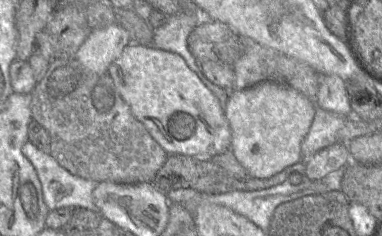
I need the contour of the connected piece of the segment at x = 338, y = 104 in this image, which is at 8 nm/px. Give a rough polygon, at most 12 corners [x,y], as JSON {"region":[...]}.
{"region":[[336,75],[320,78],[316,106],[353,116],[346,82]]}

